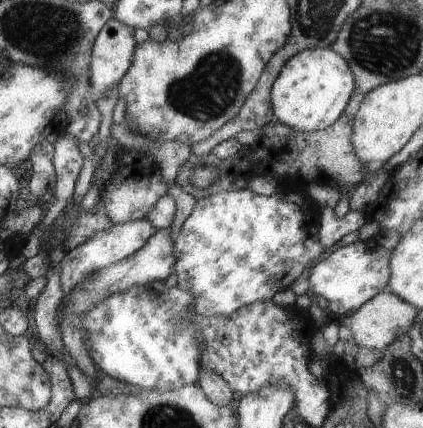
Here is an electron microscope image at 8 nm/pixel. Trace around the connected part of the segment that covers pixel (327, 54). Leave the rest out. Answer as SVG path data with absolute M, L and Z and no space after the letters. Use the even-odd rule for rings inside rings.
M312 48L291 57L271 91L276 119L291 131L319 132L334 125L355 93L356 80L347 59L335 49Z

